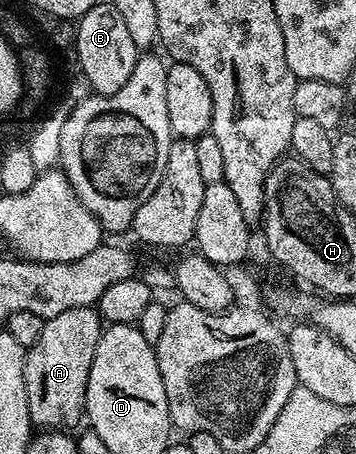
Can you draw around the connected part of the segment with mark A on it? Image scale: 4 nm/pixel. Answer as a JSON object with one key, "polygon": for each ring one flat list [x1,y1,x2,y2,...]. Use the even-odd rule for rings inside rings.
{"polygon":[[90,305,74,307,45,320,38,343,31,345,24,354,22,367,30,419,37,430,72,431,82,421,90,363,94,363,94,351,98,351,98,339,105,328,99,312]]}

